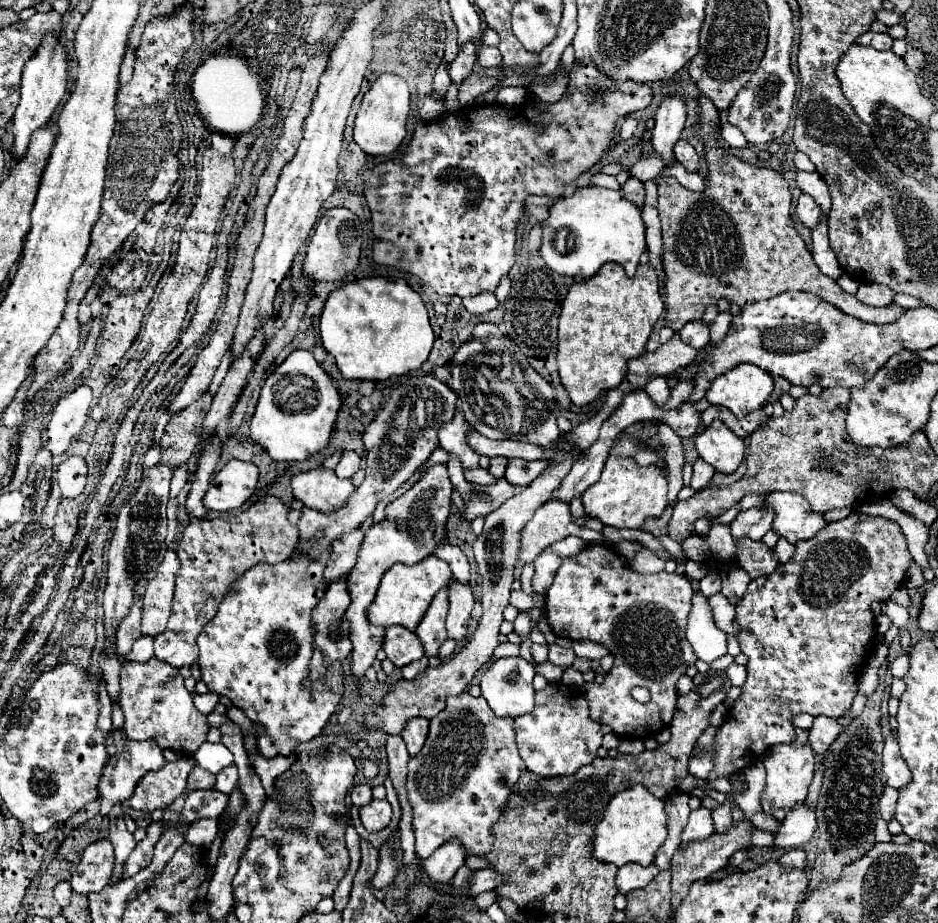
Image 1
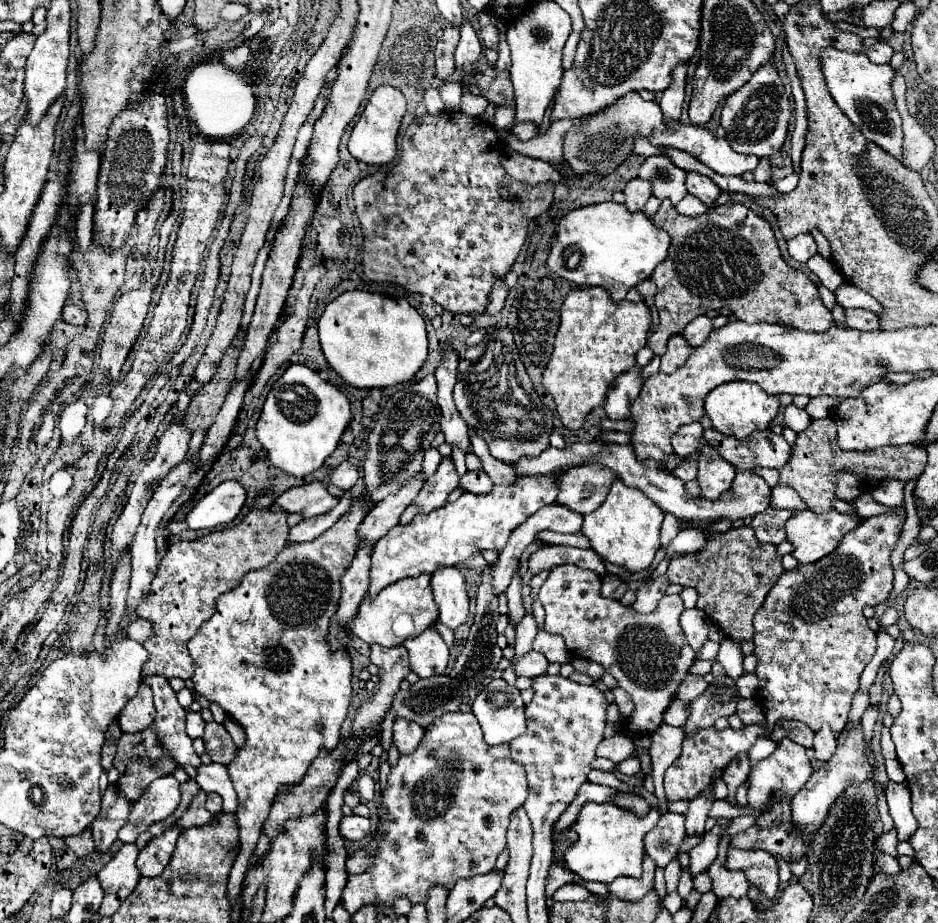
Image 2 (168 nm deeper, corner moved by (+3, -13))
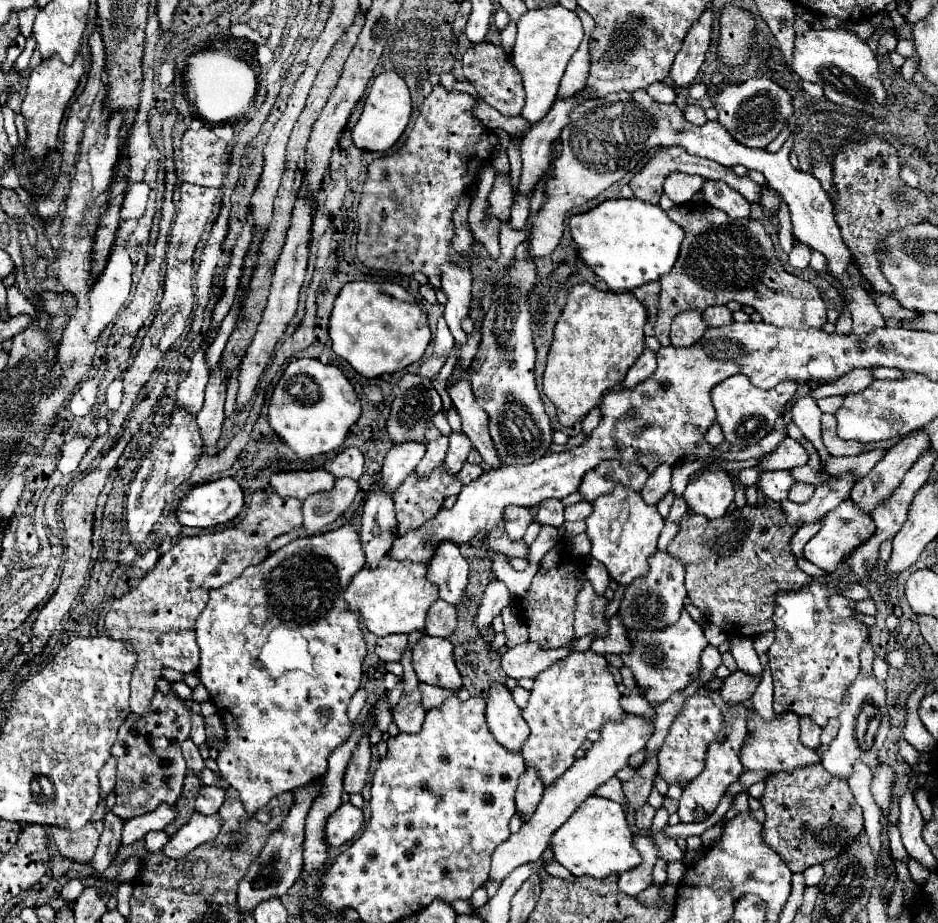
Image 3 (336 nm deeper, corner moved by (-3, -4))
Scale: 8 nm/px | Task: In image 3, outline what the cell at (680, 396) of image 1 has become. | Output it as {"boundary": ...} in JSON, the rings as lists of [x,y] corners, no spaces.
{"boundary":[[[596,407],[596,409],[592,409],[592,411],[590,411],[590,415],[588,415],[588,417],[584,417],[584,421],[582,421],[582,433],[584,433],[584,435],[590,435],[590,433],[598,427],[600,419],[602,419],[600,409],[598,409],[598,407]]]}

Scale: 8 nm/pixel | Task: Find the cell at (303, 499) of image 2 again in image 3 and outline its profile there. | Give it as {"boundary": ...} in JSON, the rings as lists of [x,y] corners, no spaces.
{"boundary":[[[312,469],[312,471],[278,471],[272,473],[270,485],[280,497],[296,497],[306,499],[318,491],[330,491],[334,487],[336,477],[326,469]]]}

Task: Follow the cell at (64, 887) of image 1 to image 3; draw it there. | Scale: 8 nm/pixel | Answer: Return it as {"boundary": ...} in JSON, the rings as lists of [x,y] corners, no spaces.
{"boundary":[[[70,879],[70,881],[62,887],[60,895],[62,895],[62,899],[64,899],[64,901],[72,903],[72,901],[76,901],[76,899],[80,897],[80,893],[82,893],[82,891],[84,891],[84,885],[82,885],[78,879]]]}

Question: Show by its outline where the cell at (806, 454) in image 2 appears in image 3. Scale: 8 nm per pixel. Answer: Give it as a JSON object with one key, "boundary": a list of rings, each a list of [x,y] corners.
{"boundary":[[[830,413],[822,415],[822,441],[830,455],[846,457],[846,455],[860,455],[864,453],[864,443],[848,443],[836,435],[836,417]]]}

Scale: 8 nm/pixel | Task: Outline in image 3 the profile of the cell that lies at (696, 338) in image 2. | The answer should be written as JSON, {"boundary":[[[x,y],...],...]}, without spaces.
{"boundary":[[[716,305],[716,307],[708,307],[704,309],[704,321],[710,325],[710,327],[722,327],[722,325],[730,325],[734,319],[732,319],[732,311],[726,307],[726,305]]]}

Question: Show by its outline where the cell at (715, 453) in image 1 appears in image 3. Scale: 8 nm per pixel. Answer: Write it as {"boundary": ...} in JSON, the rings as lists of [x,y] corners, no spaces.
{"boundary":[[[718,467],[704,469],[702,473],[690,477],[682,497],[692,513],[706,519],[718,519],[726,515],[730,503],[734,501],[734,485],[730,473]]]}

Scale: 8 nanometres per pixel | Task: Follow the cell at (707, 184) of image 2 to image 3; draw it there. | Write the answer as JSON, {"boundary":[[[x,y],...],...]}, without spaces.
{"boundary":[[[706,181],[702,193],[706,203],[726,211],[726,215],[732,219],[750,215],[750,203],[738,191],[728,187],[724,181]]]}

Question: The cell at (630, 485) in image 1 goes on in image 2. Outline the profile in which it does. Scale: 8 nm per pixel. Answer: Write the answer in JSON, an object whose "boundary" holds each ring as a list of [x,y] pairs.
{"boundary":[[[620,478],[612,482],[606,500],[590,514],[584,514],[582,534],[590,538],[590,546],[608,562],[626,566],[630,572],[646,570],[660,548],[660,524],[664,512],[642,492],[628,488]]]}

